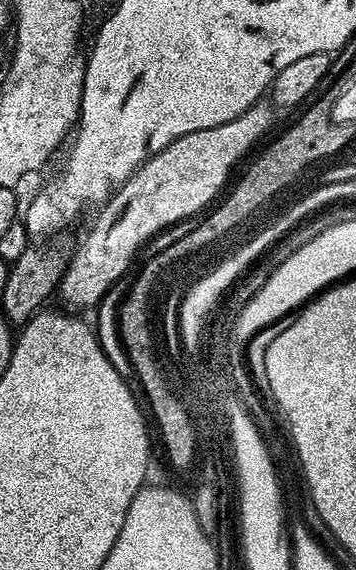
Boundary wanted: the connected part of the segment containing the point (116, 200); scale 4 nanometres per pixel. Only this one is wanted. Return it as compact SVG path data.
M251 105L233 121L211 129L199 129L195 133L187 133L187 137L171 141L171 145L150 155L126 183L114 190L96 212L98 215L93 228L78 245L73 259L71 255L61 276L59 296L69 306L66 308L70 312L81 313L84 307L95 306L112 289L113 282L124 277L137 250L152 235L192 215L200 216L226 190L233 166L248 153L252 143L259 142L268 133L273 123L274 108L261 106Z

